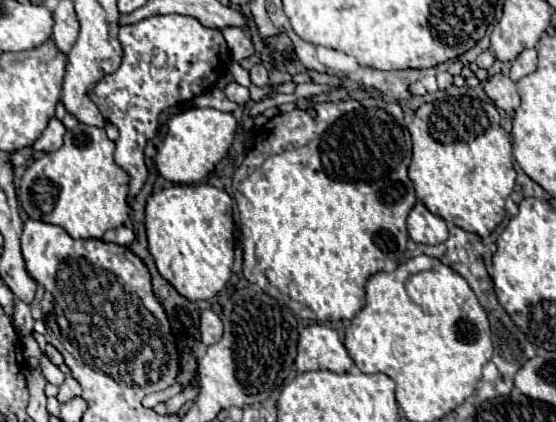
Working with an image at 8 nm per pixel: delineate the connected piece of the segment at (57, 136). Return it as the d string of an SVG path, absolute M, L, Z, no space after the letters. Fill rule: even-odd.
M52 117L50 123L48 123L48 127L44 129L42 137L38 137L38 139L34 141L32 149L34 149L34 151L44 151L44 153L56 151L56 149L62 147L62 137L64 137L64 133L66 133L64 125L62 125L56 117Z

